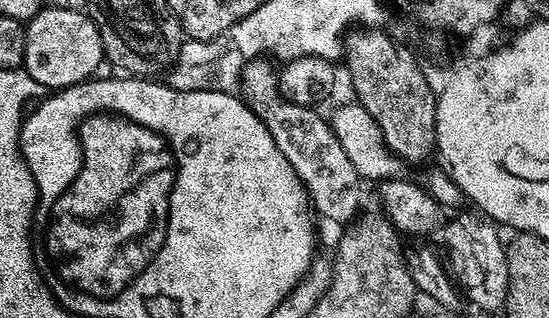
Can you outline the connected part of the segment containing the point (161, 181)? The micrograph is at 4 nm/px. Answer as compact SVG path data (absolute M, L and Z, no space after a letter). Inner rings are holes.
M115 114L88 116L81 122L80 148L84 152L80 172L62 198L50 204L48 252L65 284L107 298L128 287L163 246L168 229L168 199L176 181L176 162L164 137Z

